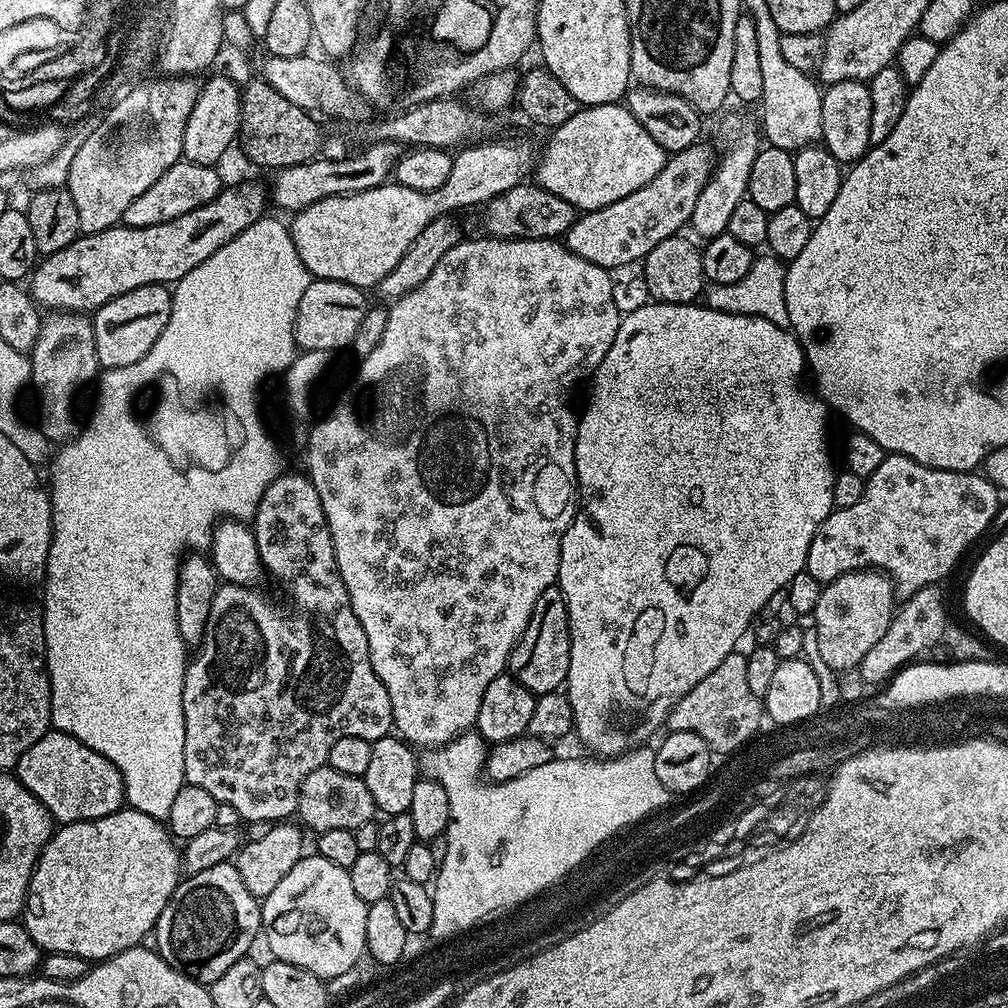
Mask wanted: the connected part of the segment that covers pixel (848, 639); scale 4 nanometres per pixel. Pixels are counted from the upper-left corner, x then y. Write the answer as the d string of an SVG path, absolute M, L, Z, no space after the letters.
M879 570L847 572L823 585L818 606L811 614L823 661L837 674L859 669L862 658L886 634L897 608L896 586Z

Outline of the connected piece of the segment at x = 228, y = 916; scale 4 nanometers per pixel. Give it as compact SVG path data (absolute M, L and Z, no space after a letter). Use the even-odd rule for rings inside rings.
M235 863L210 866L210 870L202 870L198 874L181 879L166 910L162 910L156 923L155 951L159 952L167 964L174 966L191 980L211 986L218 978L222 978L222 973L228 967L234 966L234 962L238 962L243 956L253 951L252 943L258 940L262 932L261 907L261 901L252 896L250 890L246 890L246 886L242 883L242 874L238 874Z

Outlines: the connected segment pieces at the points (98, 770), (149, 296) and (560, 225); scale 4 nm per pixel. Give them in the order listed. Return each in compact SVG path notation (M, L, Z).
M50 730L41 740L34 742L34 746L30 746L30 750L26 750L26 754L22 754L17 762L14 775L52 813L53 821L60 824L72 824L76 820L97 820L119 812L126 804L124 775L102 754L90 750L90 746L78 742L78 738L65 732Z
M143 284L138 286L138 290L130 290L97 308L91 317L91 322L94 330L94 350L98 354L101 369L123 370L129 368L134 362L138 362L138 358L145 356L150 346L154 346L154 342L160 340L162 330L166 330L166 322L170 318L171 309L171 291L162 284Z
M532 182L519 184L517 187L504 191L502 195L489 200L483 207L482 212L484 212L482 216L482 222L485 226L484 230L489 235L500 239L523 240L553 240L567 237L570 226L576 221L578 215L577 208L566 199L550 194L549 191Z

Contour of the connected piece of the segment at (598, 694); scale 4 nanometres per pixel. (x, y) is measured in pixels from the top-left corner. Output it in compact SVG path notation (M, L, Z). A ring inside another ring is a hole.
M647 302L641 308L636 308L632 313L625 315L618 326L618 334L614 334L614 342L602 358L602 362L596 368L592 380L592 393L588 396L588 405L583 405L580 412L580 425L576 435L576 482L578 485L578 511L572 520L572 524L564 531L562 546L560 547L560 565L556 575L558 586L568 603L568 629L570 630L570 670L566 681L566 695L570 702L572 711L572 723L574 725L574 736L577 736L586 747L589 748L591 755L596 758L611 758L613 756L623 756L624 753L632 751L649 743L648 739L655 734L659 728L665 727L668 715L672 707L682 699L706 674L714 674L718 666L722 663L722 658L726 658L730 653L737 651L740 639L744 636L744 631L753 627L754 621L763 613L766 602L774 598L774 594L785 591L788 583L794 578L794 574L805 571L810 554L810 542L814 542L814 534L818 526L836 508L835 504L835 482L838 475L838 464L832 461L832 448L828 445L828 416L830 409L823 399L815 391L807 392L800 388L800 371L805 371L806 361L804 359L804 349L800 347L796 333L770 322L766 318L757 316L747 316L746 314L730 314L729 312L719 312L699 303L690 304L662 304L659 302Z

